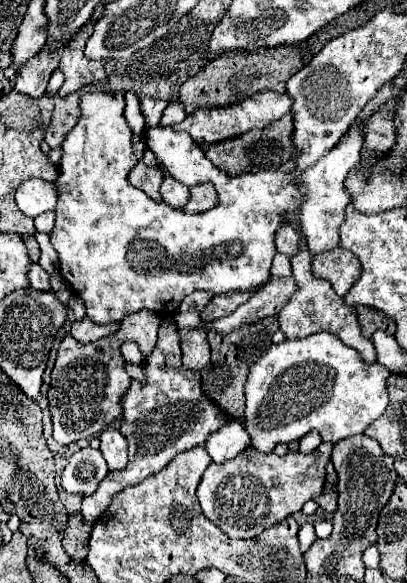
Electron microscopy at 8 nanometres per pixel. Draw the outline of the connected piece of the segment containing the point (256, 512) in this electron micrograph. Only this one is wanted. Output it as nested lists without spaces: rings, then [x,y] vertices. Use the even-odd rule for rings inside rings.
[[[321,442],[311,454],[289,452],[285,456],[261,454],[253,448],[245,448],[233,460],[223,464],[211,464],[197,488],[197,498],[203,514],[217,524],[231,538],[253,538],[265,528],[285,520],[299,512],[303,504],[317,498],[323,490],[325,466],[331,458],[333,444]],[[261,484],[267,488],[261,492]]]

